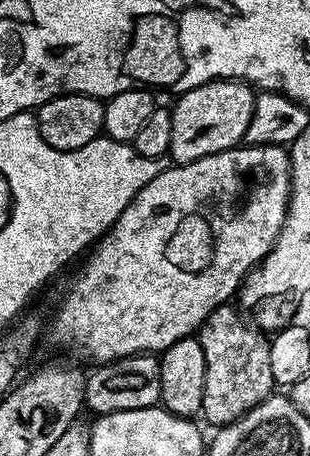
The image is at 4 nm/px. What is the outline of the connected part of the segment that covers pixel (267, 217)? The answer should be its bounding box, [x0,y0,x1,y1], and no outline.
[51,145,291,363]

